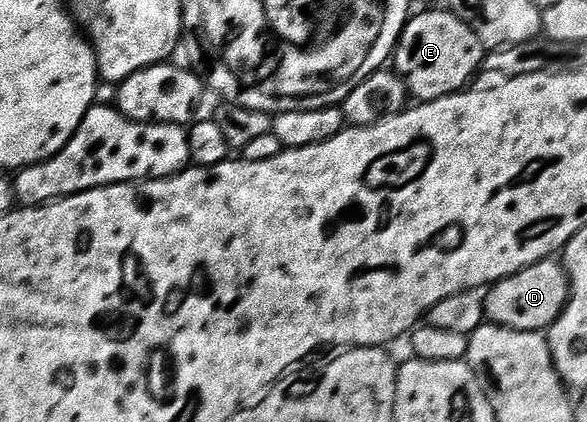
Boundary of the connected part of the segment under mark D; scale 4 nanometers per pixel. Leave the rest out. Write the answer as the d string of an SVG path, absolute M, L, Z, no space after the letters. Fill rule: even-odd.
M549 257L493 283L483 294L483 316L493 326L521 332L546 332L559 319L570 296L571 282L567 278L567 269L562 261Z

